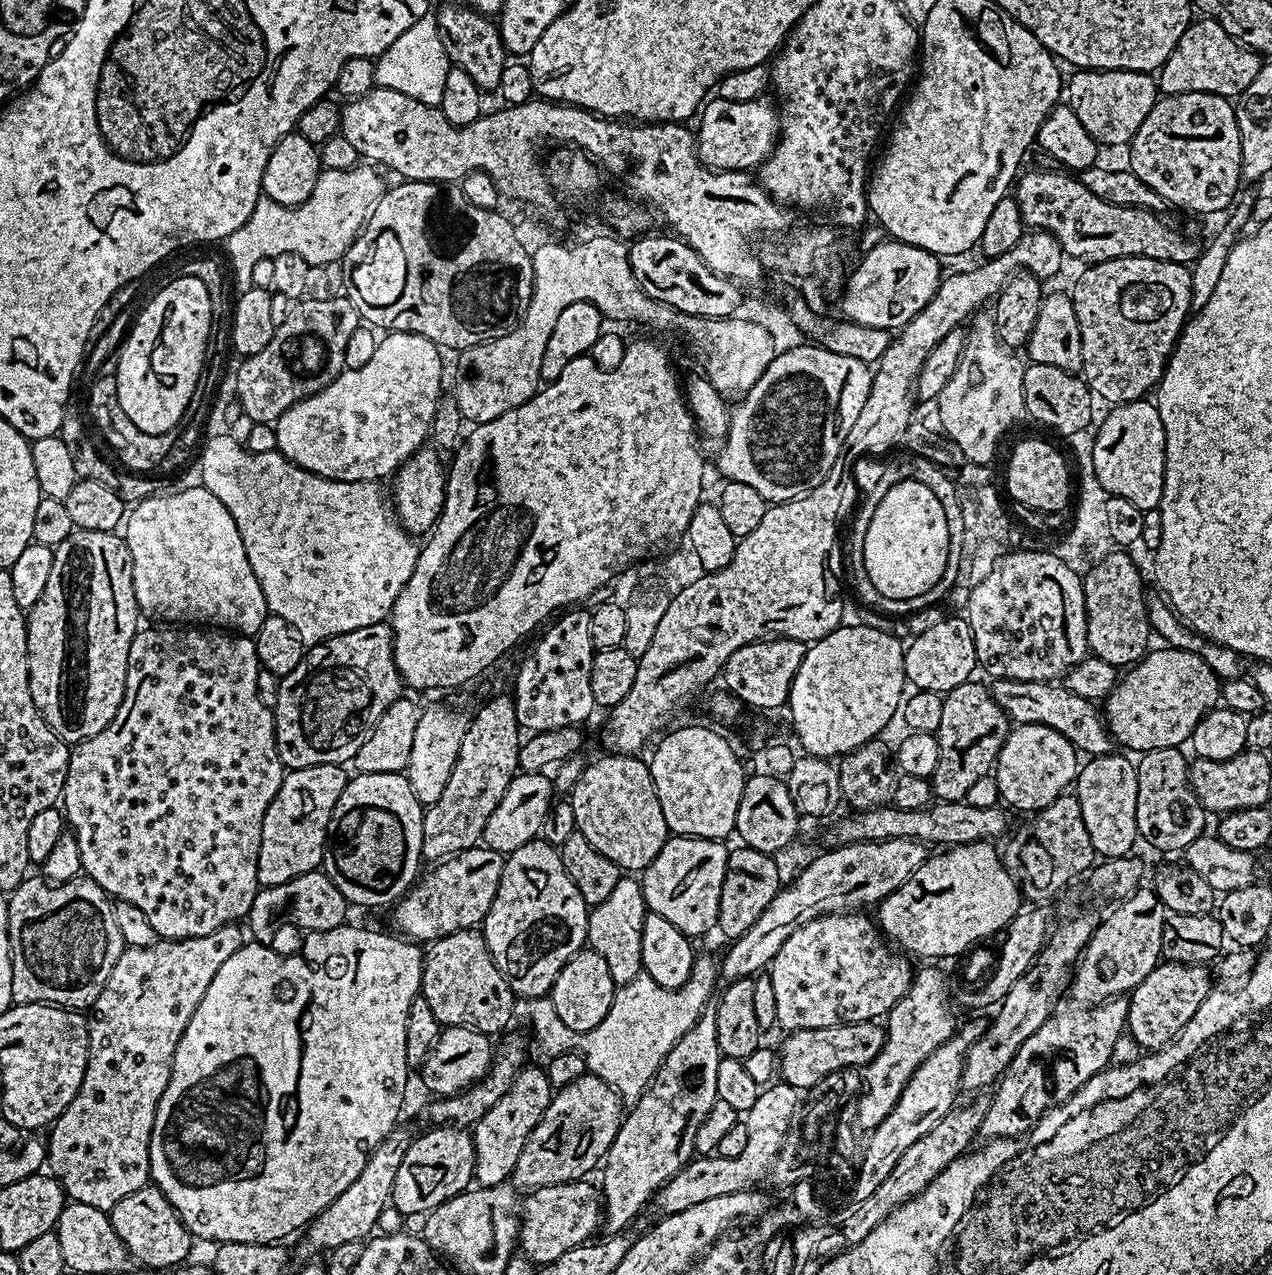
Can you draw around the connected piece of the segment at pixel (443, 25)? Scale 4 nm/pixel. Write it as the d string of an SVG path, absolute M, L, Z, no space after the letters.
M460 2L442 5L440 9L435 9L434 15L440 28L442 47L448 55L449 65L458 70L466 70L466 74L474 78L474 82L481 90L499 89L502 70L510 63L510 53L504 48L497 21L485 13L464 7Z

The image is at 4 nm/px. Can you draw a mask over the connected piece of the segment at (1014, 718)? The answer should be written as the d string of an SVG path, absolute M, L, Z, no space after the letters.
M993 679L990 691L994 702L1002 706L1013 725L1041 724L1050 726L1050 730L1058 730L1062 738L1069 740L1077 753L1085 757L1107 756L1113 751L1114 741L1108 733L1108 725L1104 723L1101 709L1093 701L1078 698L1063 683L1043 680L1042 682L1022 682L1021 680Z

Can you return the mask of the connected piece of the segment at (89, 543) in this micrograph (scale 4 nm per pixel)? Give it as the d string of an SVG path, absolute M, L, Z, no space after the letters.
M102 530L72 531L54 548L54 566L50 566L46 590L42 590L42 598L38 598L26 619L30 694L44 721L72 746L106 730L124 701L128 655L142 620L134 598L130 550L123 535Z

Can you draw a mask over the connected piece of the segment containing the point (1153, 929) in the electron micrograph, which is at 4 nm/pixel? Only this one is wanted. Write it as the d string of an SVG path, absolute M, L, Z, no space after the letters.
M1139 887L1134 893L1127 896L1104 920L1097 923L1095 931L1092 932L1091 940L1084 948L1073 973L1073 980L1070 985L1070 994L1078 1001L1079 1005L1091 1006L1103 1004L1110 999L1117 999L1131 993L1138 986L1138 983L1150 974L1159 963L1161 963L1162 952L1162 931L1165 929L1165 922L1168 911L1161 902L1156 891L1151 887Z

